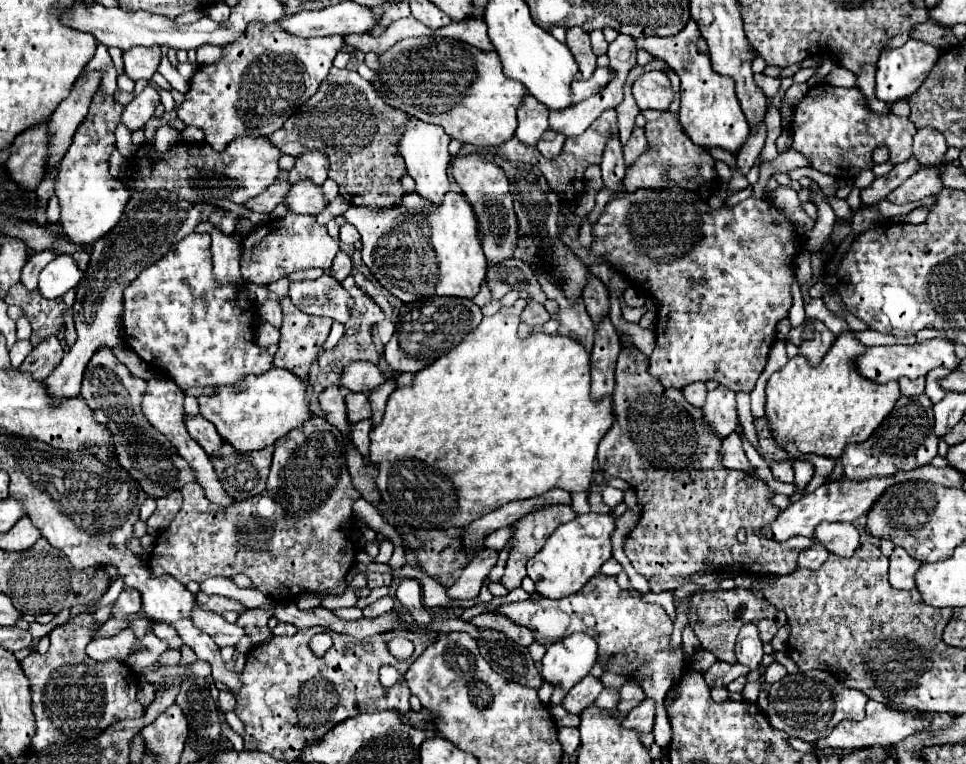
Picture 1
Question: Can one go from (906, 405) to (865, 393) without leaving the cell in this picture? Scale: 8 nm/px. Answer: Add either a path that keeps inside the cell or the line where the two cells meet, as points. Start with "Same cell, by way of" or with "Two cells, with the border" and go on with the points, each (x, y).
Two cells, with the border (840, 459), (847, 444), (867, 441), (873, 435), (873, 432), (891, 413), (897, 400), (902, 395)

